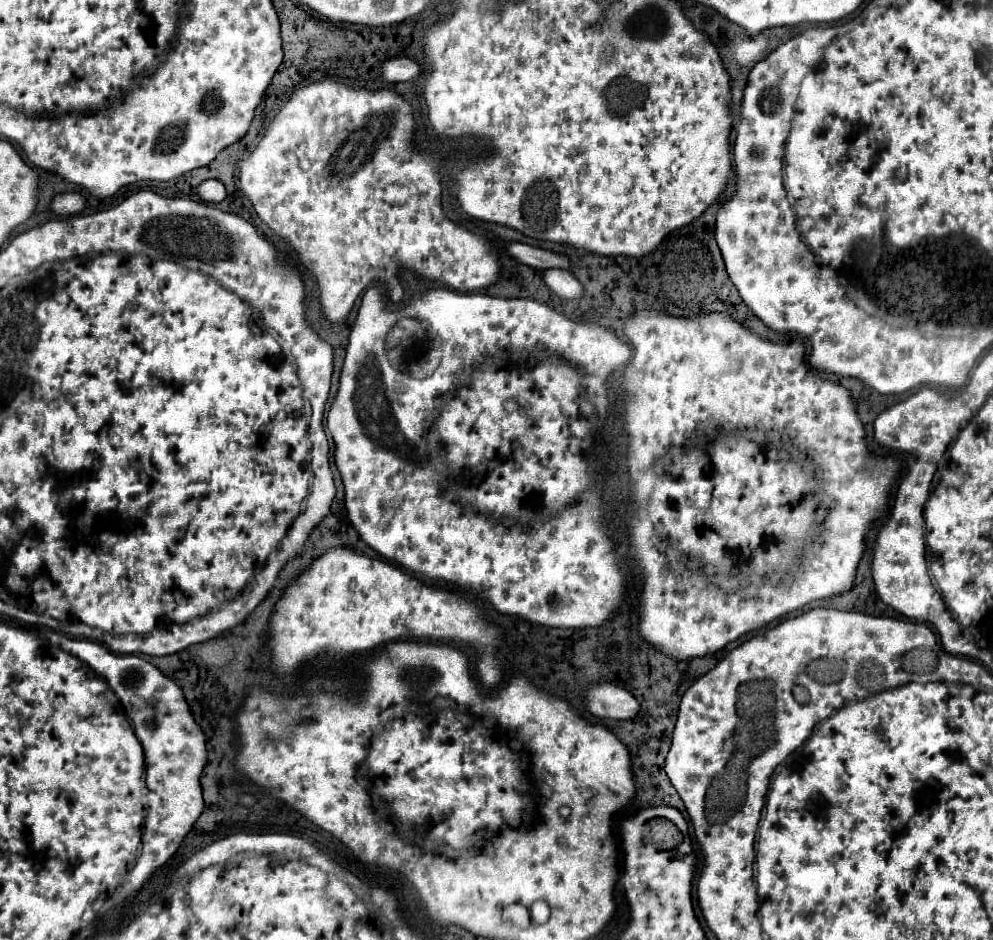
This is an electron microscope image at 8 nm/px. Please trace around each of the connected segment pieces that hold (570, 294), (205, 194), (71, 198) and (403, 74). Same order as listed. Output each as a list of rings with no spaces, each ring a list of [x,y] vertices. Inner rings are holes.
[[[547,269],[543,271],[543,279],[551,291],[555,291],[561,299],[581,299],[583,285],[565,269]]]
[[[207,179],[197,187],[197,195],[205,203],[221,203],[225,199],[225,187],[217,179]]]
[[[61,193],[51,199],[51,211],[57,215],[75,215],[85,207],[85,199],[79,193]]]
[[[395,57],[383,63],[383,79],[389,83],[399,83],[399,81],[411,81],[415,77],[419,77],[421,65],[409,57]]]

